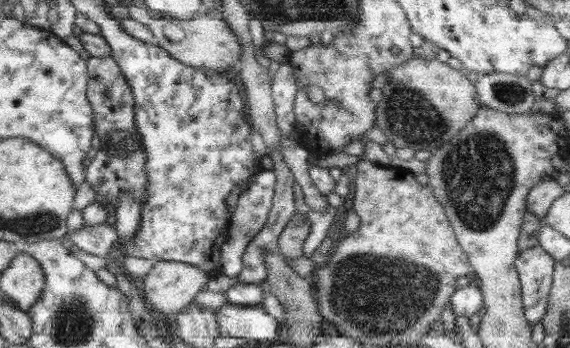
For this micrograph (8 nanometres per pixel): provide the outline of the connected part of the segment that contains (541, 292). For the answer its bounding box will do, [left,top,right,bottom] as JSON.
[514,245,553,327]

